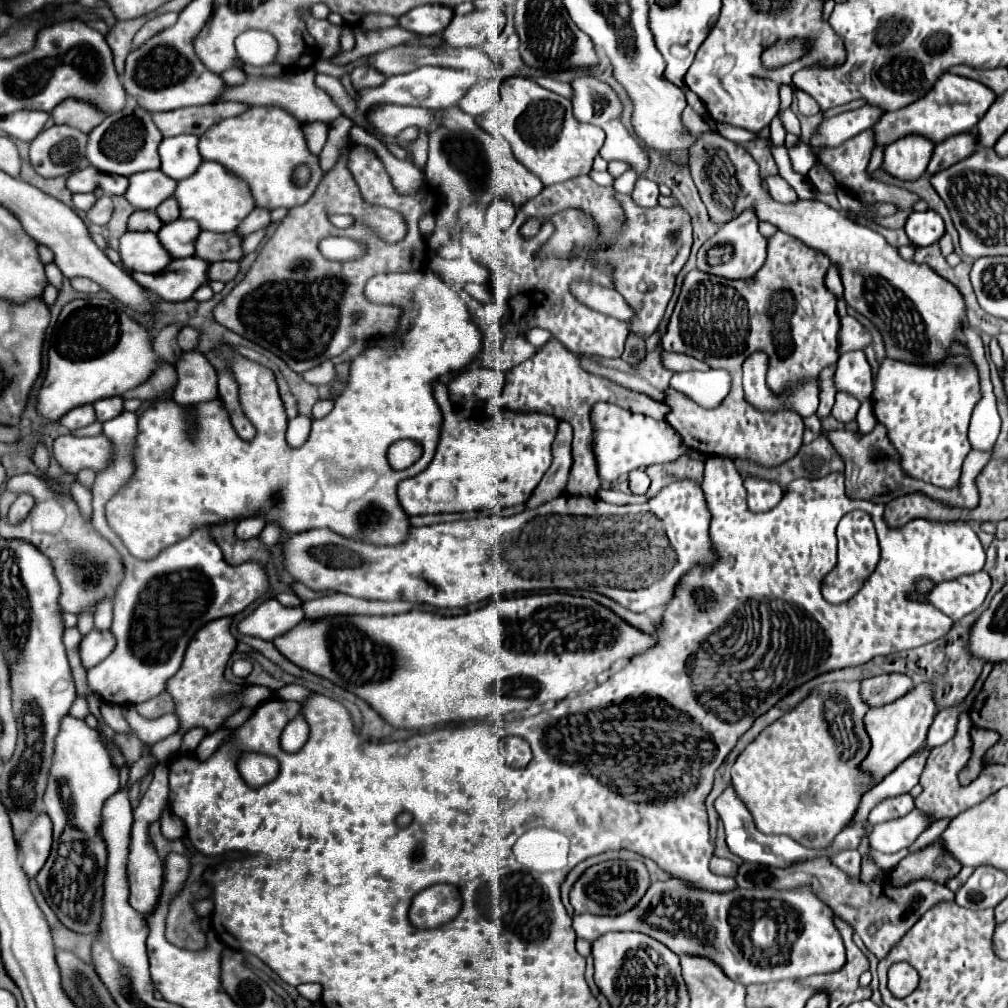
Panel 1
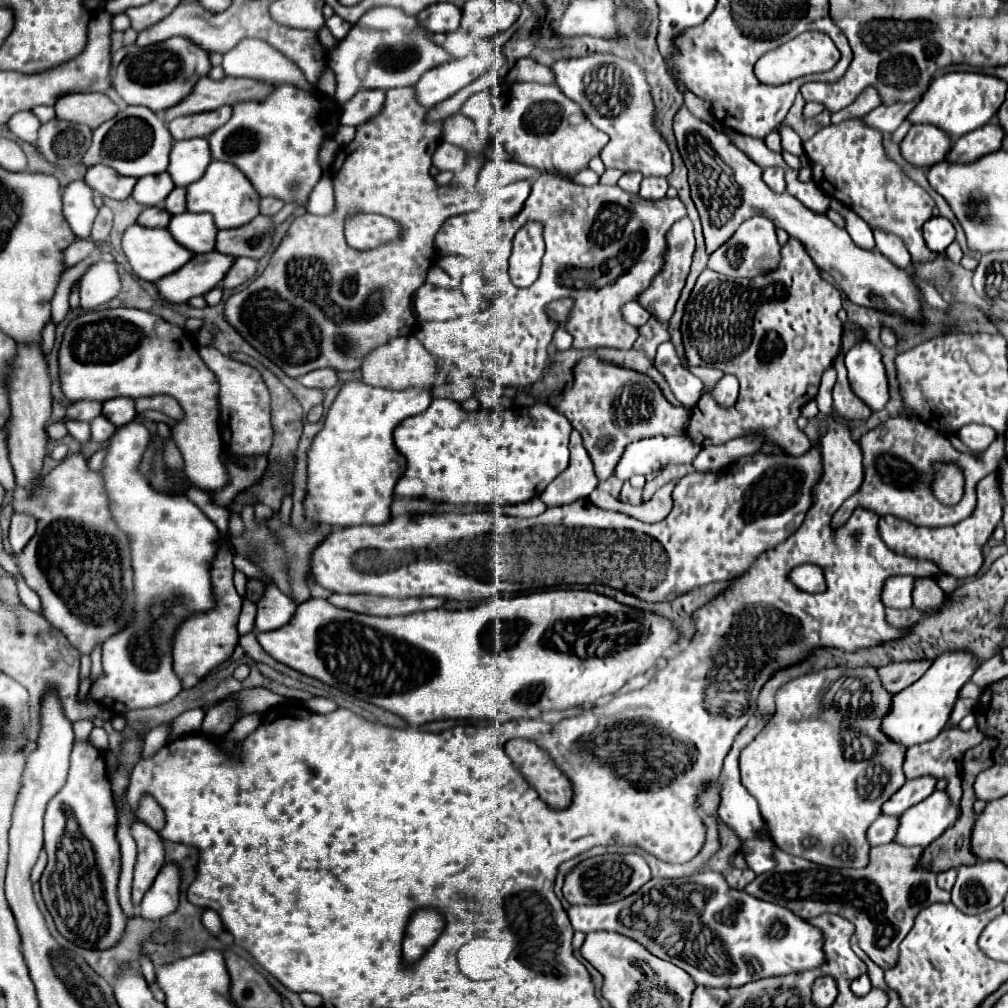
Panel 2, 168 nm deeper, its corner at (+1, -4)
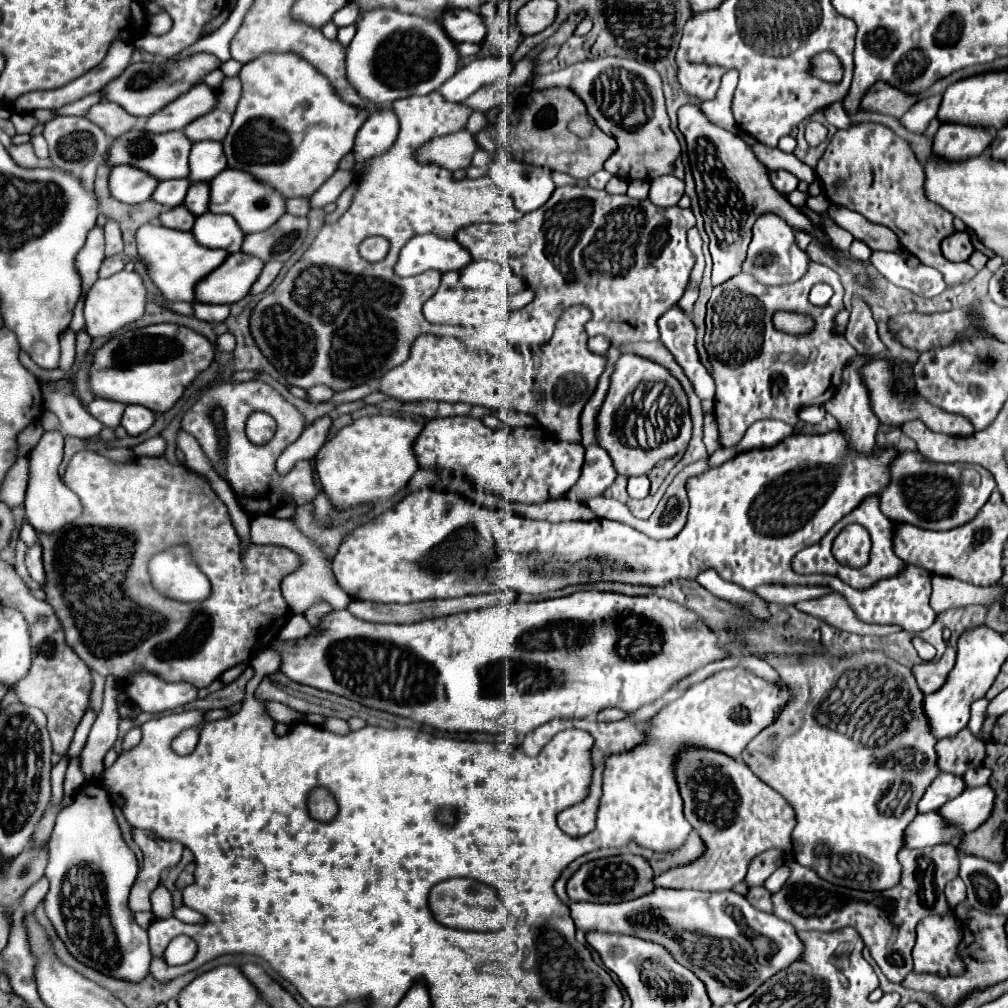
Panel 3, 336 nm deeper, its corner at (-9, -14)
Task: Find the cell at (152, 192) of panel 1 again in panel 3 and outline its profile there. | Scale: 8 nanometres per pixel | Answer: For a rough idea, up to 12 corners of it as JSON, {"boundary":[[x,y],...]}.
{"boundary":[[182,180],[158,182],[152,200],[176,208],[190,184]]}

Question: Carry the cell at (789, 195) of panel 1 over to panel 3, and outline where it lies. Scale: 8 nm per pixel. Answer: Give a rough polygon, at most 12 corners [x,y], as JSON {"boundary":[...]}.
{"boundary":[[770,170],[770,180],[780,194],[790,194],[798,178],[786,170]]}

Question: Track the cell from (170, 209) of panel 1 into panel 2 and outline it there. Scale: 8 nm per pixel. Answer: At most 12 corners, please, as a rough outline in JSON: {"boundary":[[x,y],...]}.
{"boundary":[[174,188],[164,208],[174,216],[186,212],[186,188]]}

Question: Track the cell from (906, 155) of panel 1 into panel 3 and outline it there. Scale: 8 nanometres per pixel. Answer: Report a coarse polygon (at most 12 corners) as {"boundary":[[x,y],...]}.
{"boundary":[[942,124],[932,152],[962,162],[988,150],[992,136]]}

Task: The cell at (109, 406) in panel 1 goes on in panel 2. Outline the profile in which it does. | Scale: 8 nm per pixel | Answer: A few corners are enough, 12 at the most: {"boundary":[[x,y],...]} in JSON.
{"boundary":[[132,398],[104,402],[102,414],[118,428],[136,416]]}

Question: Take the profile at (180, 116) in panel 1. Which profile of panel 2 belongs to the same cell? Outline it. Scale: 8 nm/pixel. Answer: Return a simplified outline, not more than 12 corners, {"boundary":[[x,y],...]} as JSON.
{"boundary":[[230,106],[168,122],[174,136],[206,138],[232,114]]}

